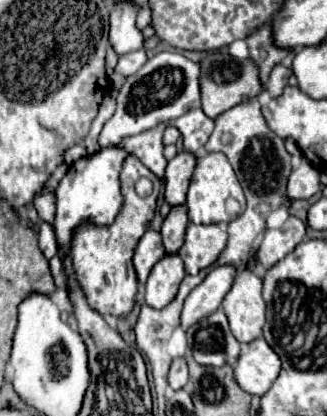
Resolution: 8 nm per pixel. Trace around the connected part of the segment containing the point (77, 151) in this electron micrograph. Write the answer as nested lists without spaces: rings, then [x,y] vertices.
[[[73,145],[67,153],[65,153],[65,163],[67,165],[71,165],[71,163],[75,163],[77,159],[81,159],[81,157],[85,157],[87,155],[87,147],[85,145]]]

